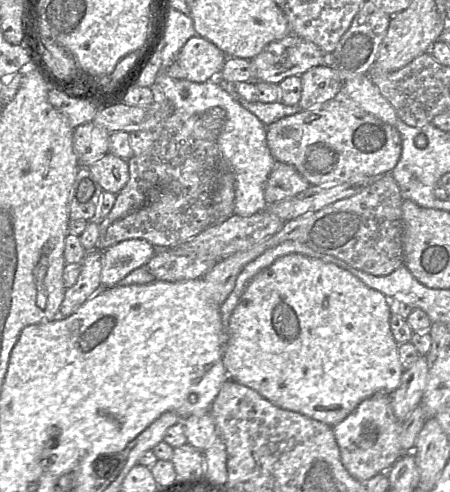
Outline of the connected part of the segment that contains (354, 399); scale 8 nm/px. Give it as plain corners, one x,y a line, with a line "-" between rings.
302,254
280,257
253,277
231,314
223,354
223,364
228,379
255,390
279,408
302,414
333,427
352,413
362,401
376,393
392,393
399,387
404,368
400,362
399,345
391,330
391,316
391,300
382,292
367,286
348,270
334,263

